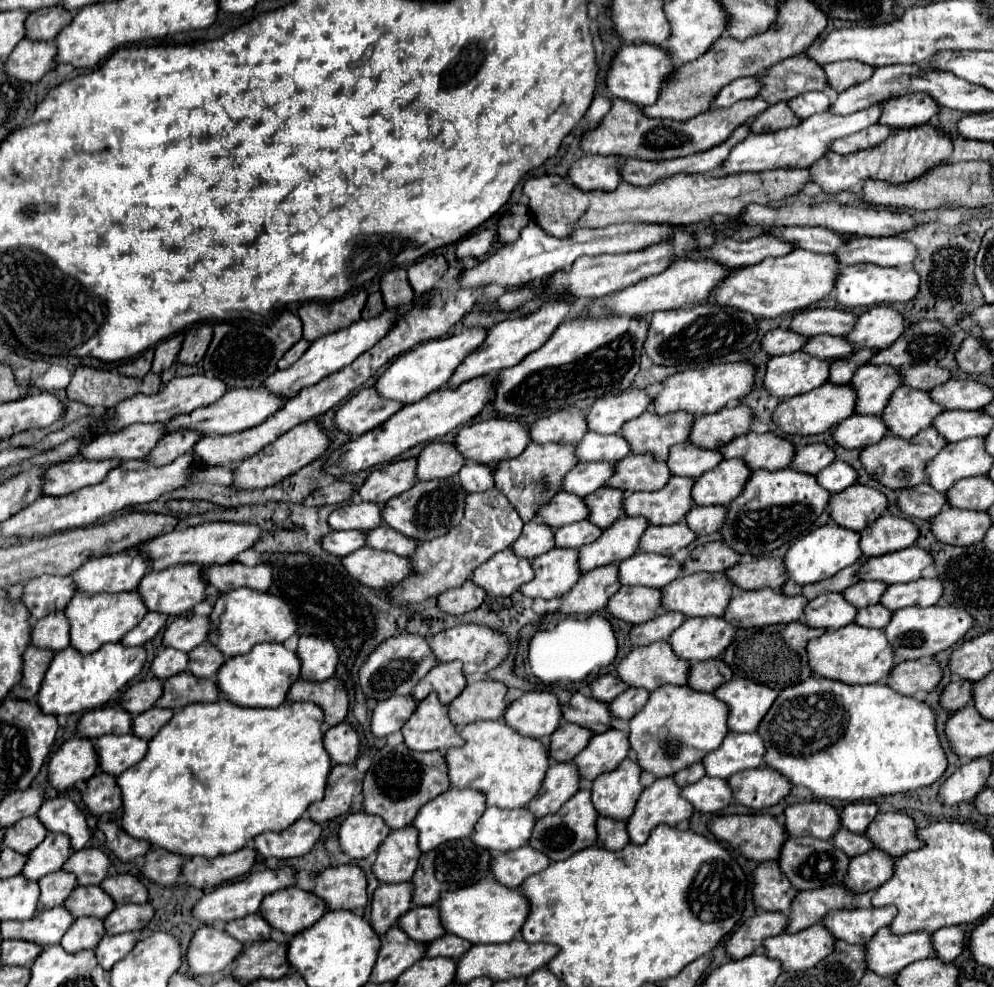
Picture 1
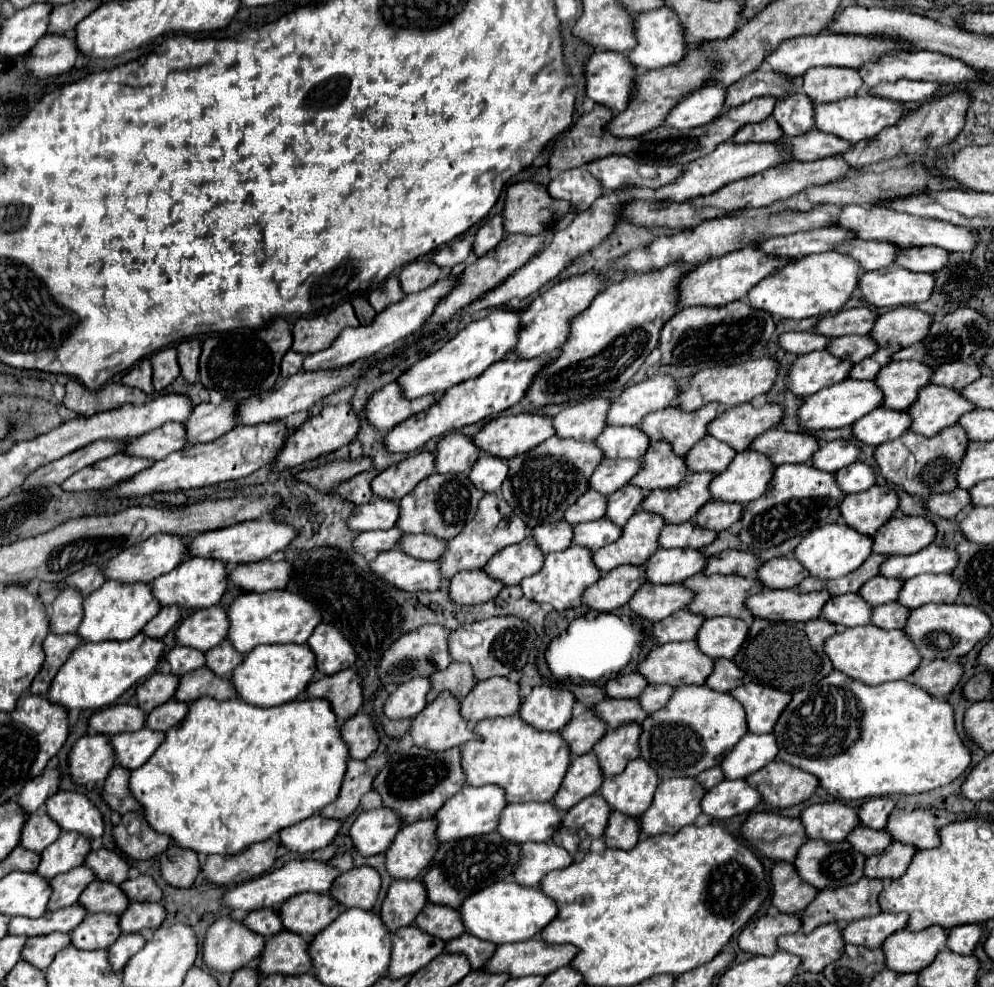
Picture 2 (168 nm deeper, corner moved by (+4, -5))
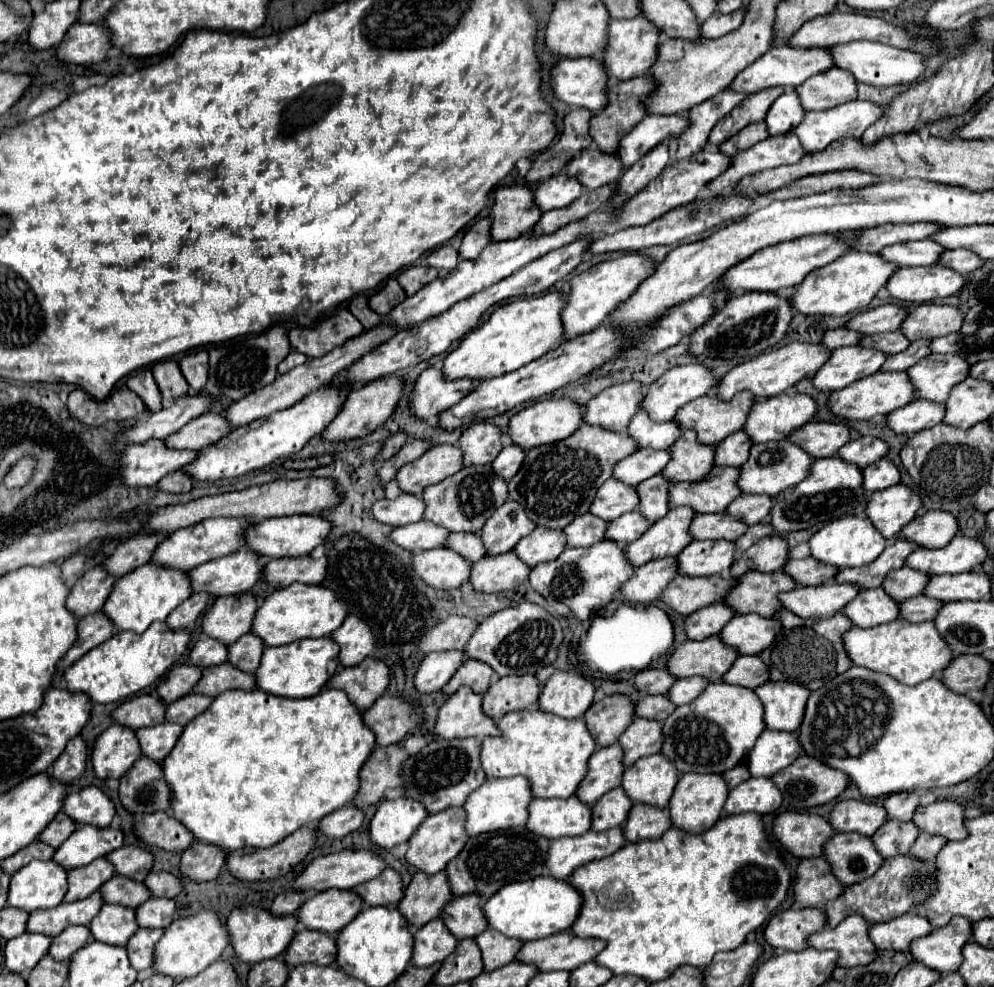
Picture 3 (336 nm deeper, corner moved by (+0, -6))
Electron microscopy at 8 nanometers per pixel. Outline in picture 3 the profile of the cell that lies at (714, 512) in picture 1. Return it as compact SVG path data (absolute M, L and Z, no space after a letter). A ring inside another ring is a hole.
M742 494L738 496L730 508L728 514L734 514L736 518L742 518L746 524L758 524L770 518L774 498L768 498L766 494Z

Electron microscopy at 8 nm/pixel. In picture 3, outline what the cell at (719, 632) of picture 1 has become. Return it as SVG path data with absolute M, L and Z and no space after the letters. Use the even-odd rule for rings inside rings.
M736 614L736 618L732 618L720 632L720 638L728 646L738 648L740 654L760 654L774 642L780 628L782 626L774 618L762 618L758 614Z

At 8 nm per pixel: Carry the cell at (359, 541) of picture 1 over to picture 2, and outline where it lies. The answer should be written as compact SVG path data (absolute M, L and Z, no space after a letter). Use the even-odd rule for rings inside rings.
M398 527L388 529L388 531L364 531L360 535L356 535L352 549L360 555L374 555L380 551L388 551L394 549L394 541L398 541L398 537L402 537L402 531Z

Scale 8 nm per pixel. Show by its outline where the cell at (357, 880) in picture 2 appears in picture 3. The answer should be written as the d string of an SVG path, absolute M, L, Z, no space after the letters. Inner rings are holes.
M386 868L380 876L356 886L354 890L364 898L364 902L368 906L398 904L402 900L402 896L404 896L402 878L394 868Z

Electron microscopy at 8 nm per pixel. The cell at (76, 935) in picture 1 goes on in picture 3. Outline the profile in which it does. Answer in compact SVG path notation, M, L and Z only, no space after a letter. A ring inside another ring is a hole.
M104 904L98 916L90 922L92 938L114 944L114 946L126 946L132 934L138 932L136 912L134 908L120 906L120 904Z

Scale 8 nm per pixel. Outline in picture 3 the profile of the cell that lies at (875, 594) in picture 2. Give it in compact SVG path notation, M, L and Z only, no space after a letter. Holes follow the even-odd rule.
M904 566L900 570L890 572L882 586L896 602L904 602L908 598L920 596L924 592L928 580L930 580L928 572L920 572L920 570Z

